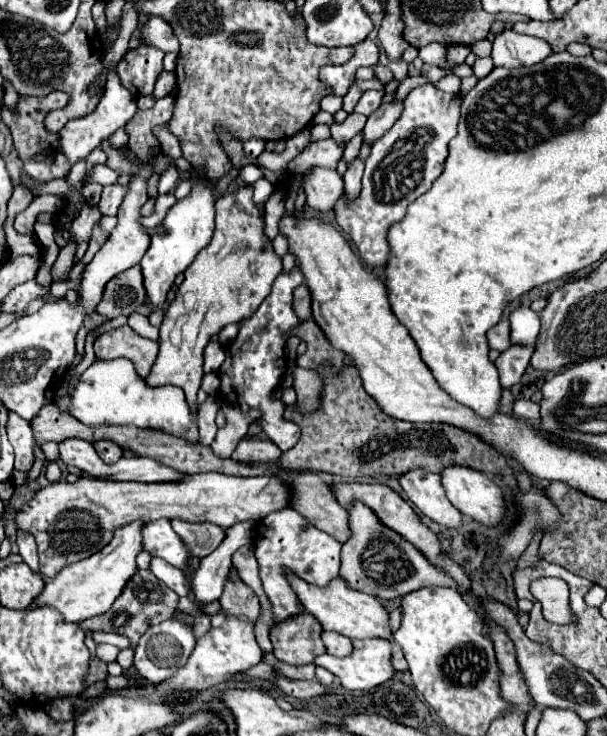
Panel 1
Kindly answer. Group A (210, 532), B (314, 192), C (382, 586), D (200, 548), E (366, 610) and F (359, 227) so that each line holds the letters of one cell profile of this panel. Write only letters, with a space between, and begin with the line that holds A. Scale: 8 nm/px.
A D
B
C
E
F

